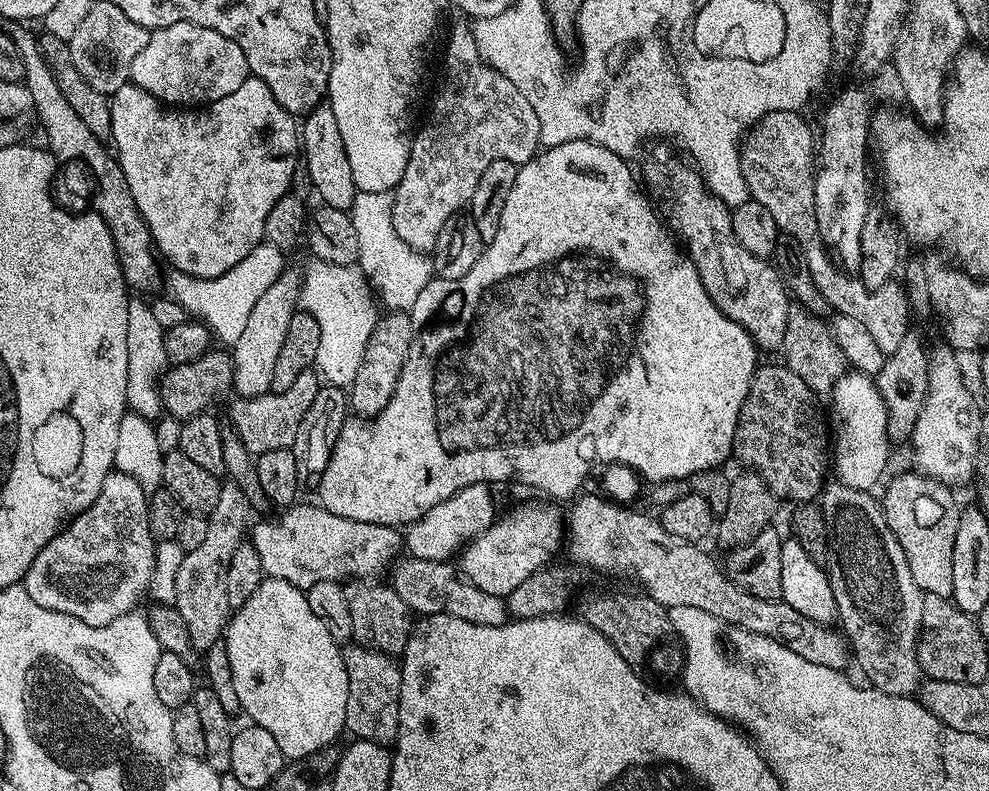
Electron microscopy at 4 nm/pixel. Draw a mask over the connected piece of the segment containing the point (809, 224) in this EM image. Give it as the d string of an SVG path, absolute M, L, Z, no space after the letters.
M799 111L771 112L745 135L740 146L740 165L748 195L762 202L762 206L770 210L781 233L787 239L789 236L796 240L797 246L804 251L808 276L820 291L821 298L834 308L835 313L861 322L873 335L878 348L888 355L902 344L911 327L912 307L907 291L899 283L891 282L877 292L871 292L859 278L852 277L851 280L842 269L836 268L837 261L833 253L824 247L824 239L820 236L814 206L814 128L812 132L811 126L800 115Z

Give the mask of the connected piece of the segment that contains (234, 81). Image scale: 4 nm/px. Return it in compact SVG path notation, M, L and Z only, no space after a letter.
M179 20L165 28L155 29L149 35L146 46L142 46L138 58L134 58L130 80L161 102L211 102L225 98L226 94L234 94L234 90L249 78L246 54L242 54L238 42L218 34L213 28Z

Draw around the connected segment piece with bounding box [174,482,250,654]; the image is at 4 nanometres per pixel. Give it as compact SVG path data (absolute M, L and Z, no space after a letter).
M233 482L220 485L218 506L207 513L206 539L198 550L185 552L182 566L176 575L176 599L174 612L184 619L184 628L188 631L188 640L200 654L207 652L210 646L221 643L233 611L230 598L226 598L226 570L230 570L230 558L234 550L245 539L249 527L248 512L250 505L243 488Z

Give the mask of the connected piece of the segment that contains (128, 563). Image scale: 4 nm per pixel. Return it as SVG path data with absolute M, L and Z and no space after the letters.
M115 470L109 472L107 478L102 482L102 490L98 490L98 498L94 498L92 505L85 512L74 517L55 538L50 542L46 542L46 546L42 546L42 550L36 555L34 562L30 562L28 572L24 575L22 581L22 586L30 594L30 598L34 598L34 602L38 602L38 606L46 606L46 610L58 610L62 614L70 614L74 618L86 622L86 626L106 626L107 624L113 624L118 618L122 618L128 612L133 611L139 605L136 603L143 598L144 591L151 584L153 587L154 577L157 575L155 558L158 542L151 536L150 522L147 521L149 497L149 493L144 492L142 486L138 486L138 482L134 482L134 478L130 478L130 474Z

